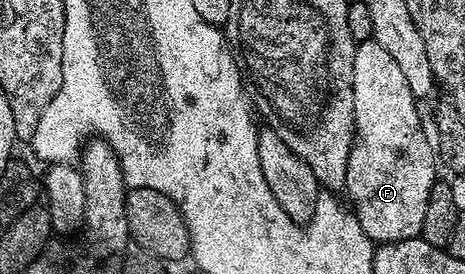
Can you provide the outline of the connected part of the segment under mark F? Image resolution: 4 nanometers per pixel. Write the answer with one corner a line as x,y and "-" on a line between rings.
361,41
354,51
354,140
352,150
348,156
346,163
346,179
344,180
343,192
348,193
347,200
350,202
351,208
354,210
358,223
362,223
362,231
366,231
366,235
373,243
383,243
385,241
401,241
402,239
410,239
411,237
419,237
422,231
422,218
426,216
426,203
430,203
430,191
436,186
438,180
438,157
434,152
433,142
424,134
424,125
420,122
420,113
416,110
418,98
410,91
410,86
406,83
406,79
402,76
402,71
398,68
398,63
394,63
394,59
381,45
376,41

